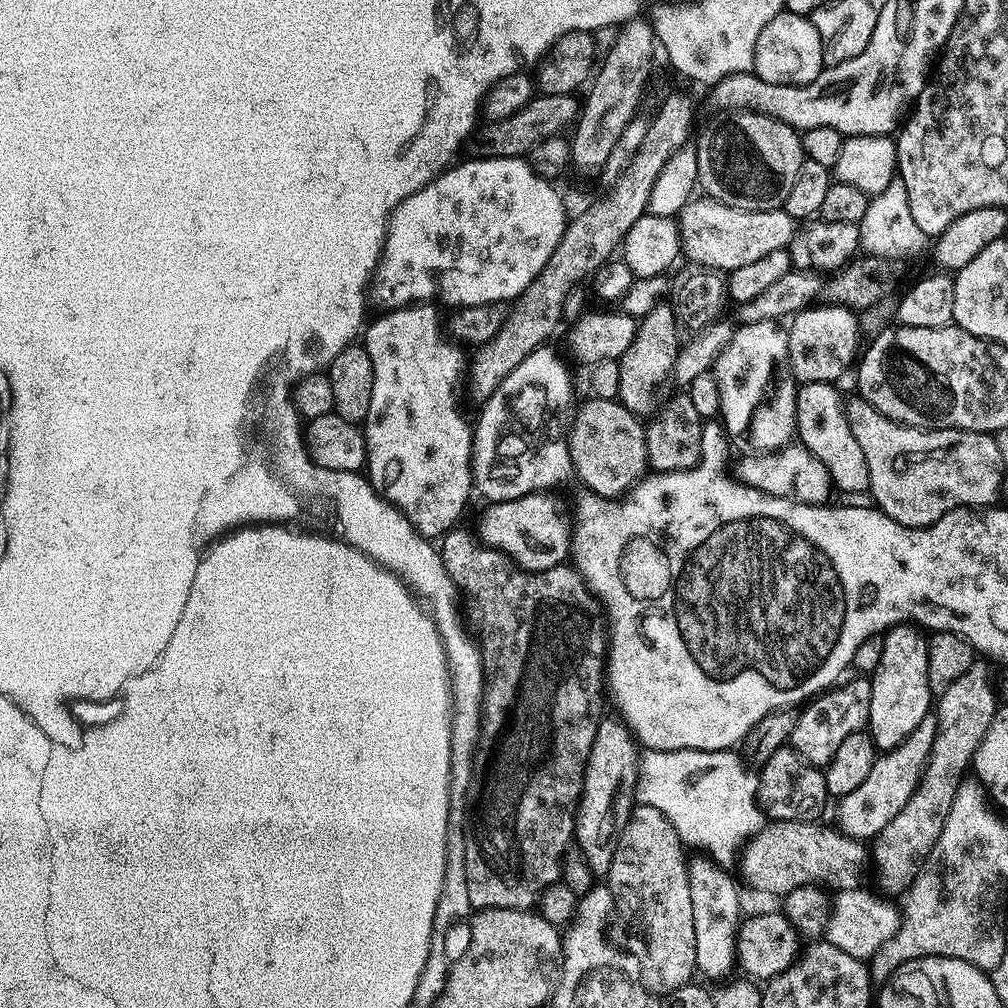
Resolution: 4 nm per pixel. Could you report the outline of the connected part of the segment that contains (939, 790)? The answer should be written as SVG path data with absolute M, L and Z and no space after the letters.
M984 658L974 659L969 669L954 679L935 701L934 750L930 750L926 770L914 794L910 794L910 802L906 802L906 806L902 806L902 810L898 810L898 814L894 814L890 822L886 822L870 848L871 859L876 859L881 874L888 880L907 881L917 871L922 858L938 842L938 834L942 834L942 826L946 822L946 814L950 814L958 786L966 779L964 771L972 768L978 746L982 738L986 738L990 722L994 722L998 707L998 688L994 683L994 676L992 680L992 672L987 663L989 661Z

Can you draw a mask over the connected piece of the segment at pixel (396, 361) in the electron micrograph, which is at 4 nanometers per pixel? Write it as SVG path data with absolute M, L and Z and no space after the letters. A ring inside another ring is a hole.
M413 302L405 304L400 308L389 308L381 311L381 316L369 323L362 332L362 347L366 354L370 354L370 366L374 370L374 382L372 383L372 393L370 394L370 410L366 418L362 421L364 429L364 441L368 447L368 462L366 465L366 475L372 481L372 487L380 493L384 499L395 506L416 527L417 532L429 538L442 538L451 528L457 527L461 523L460 515L464 512L464 507L468 504L468 499L474 496L474 481L472 478L472 437L474 435L473 425L468 424L464 417L464 412L460 409L460 400L456 395L460 392L460 379L466 376L466 356L460 353L459 343L451 344L444 337L444 328L440 325L440 312L437 305L432 302Z

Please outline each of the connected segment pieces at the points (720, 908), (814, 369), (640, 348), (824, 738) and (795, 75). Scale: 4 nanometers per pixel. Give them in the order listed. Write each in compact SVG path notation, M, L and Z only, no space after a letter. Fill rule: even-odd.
M705 857L689 863L690 903L693 904L695 962L697 973L716 980L724 977L736 964L736 943L739 925L740 900L733 880L723 867Z
M840 305L809 306L797 312L787 325L788 365L800 384L833 383L847 370L858 354L858 320L851 309ZM858 346L858 348L857 348ZM857 348L857 352L856 352Z
M671 303L654 304L639 317L634 342L630 342L630 350L626 350L626 354L622 354L619 359L621 382L618 401L637 418L655 416L665 395L664 387L668 380L670 384L673 379L676 355L682 347L682 337L675 329Z
M868 678L856 679L860 680L845 679L839 686L819 693L803 709L805 712L801 711L797 715L790 744L796 749L796 753L809 764L827 766L830 758L834 758L834 750L838 750L838 746L842 746L842 741L850 738L850 734L861 731L867 725L872 682Z
M783 10L766 23L754 46L753 66L751 71L762 82L775 84L809 84L818 78L820 71L825 68L822 58L822 42L818 32L814 30L811 19L799 12ZM810 48L812 48L812 70L810 68Z

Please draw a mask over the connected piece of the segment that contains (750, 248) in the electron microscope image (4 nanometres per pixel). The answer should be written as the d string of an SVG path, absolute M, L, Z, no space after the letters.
M711 198L689 200L679 214L678 223L683 255L688 255L696 263L693 265L720 274L738 270L738 266L747 266L750 262L758 262L779 248L787 248L794 231L790 214L781 209L747 212Z

